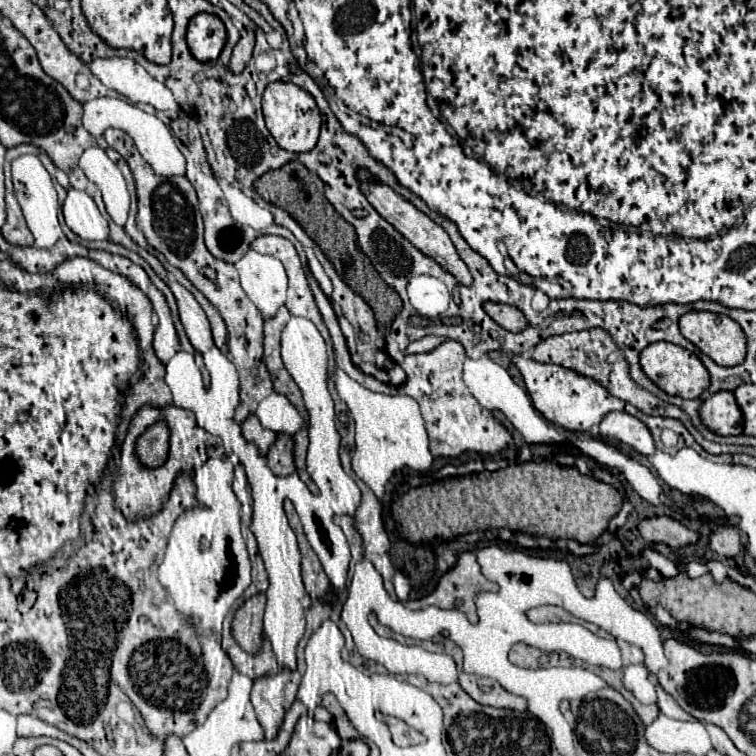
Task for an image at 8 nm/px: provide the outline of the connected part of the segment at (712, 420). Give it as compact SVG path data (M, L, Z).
M718 391L704 399L698 409L702 423L716 435L740 435L742 433L742 413L734 403L730 391Z

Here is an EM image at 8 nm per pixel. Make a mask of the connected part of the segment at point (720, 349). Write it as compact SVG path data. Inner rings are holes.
M690 311L680 319L682 335L722 367L740 365L746 357L746 335L726 315Z

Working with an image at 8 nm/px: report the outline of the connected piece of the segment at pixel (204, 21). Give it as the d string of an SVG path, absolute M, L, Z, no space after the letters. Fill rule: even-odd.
M198 13L188 23L186 41L198 61L216 61L226 43L224 23L216 15Z

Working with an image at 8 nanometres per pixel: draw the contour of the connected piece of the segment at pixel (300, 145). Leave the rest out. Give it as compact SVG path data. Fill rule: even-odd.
M270 83L262 95L262 111L264 111L264 121L268 131L272 133L274 141L292 153L302 153L310 151L320 133L320 111L314 103L314 99L302 91L294 83Z

